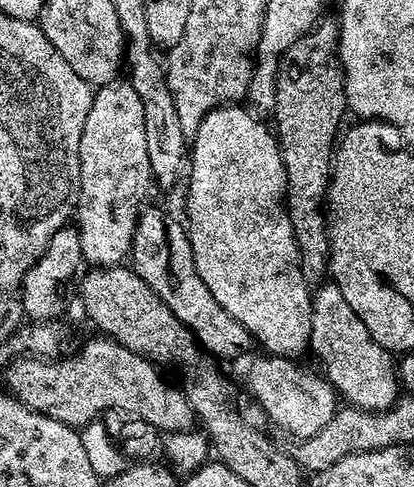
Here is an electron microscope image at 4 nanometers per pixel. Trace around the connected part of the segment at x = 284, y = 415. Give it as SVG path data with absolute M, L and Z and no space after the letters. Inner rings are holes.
M262 355L247 369L247 385L253 396L259 400L263 413L279 429L284 429L291 437L302 439L317 435L329 419L337 412L337 394L326 376L314 373L299 365L298 360L290 357Z

